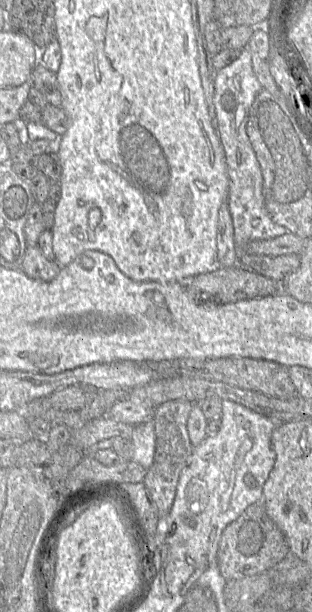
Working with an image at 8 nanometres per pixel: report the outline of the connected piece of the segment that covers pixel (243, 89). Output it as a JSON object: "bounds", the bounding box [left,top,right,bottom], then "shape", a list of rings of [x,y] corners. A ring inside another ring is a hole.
{"bounds":[214,46,288,263],"shape":[[[246,46],[241,50],[240,55],[238,56],[238,58],[236,60],[234,60],[231,64],[223,67],[222,69],[220,69],[219,71],[217,71],[215,73],[214,105],[215,105],[216,116],[217,116],[217,134],[220,137],[220,141],[223,146],[223,149],[225,152],[225,157],[226,157],[227,171],[228,171],[228,177],[229,177],[229,194],[228,194],[227,201],[228,201],[228,206],[229,206],[230,214],[231,214],[232,221],[233,221],[234,240],[235,240],[235,245],[236,245],[237,251],[238,251],[238,263],[239,263],[239,253],[241,253],[241,255],[246,254],[246,253],[243,253],[243,247],[248,242],[255,241],[255,240],[269,240],[269,239],[273,239],[273,238],[276,238],[276,237],[279,237],[279,236],[282,236],[282,235],[288,233],[288,230],[285,227],[276,224],[271,219],[270,214],[265,207],[264,197],[263,197],[263,192],[262,192],[263,176],[262,176],[260,165],[258,163],[258,160],[256,158],[255,152],[253,150],[253,147],[251,145],[251,142],[250,142],[250,139],[248,137],[247,130],[246,130],[250,108],[254,102],[256,95],[259,93],[259,91],[261,91],[261,89],[262,89],[262,86],[259,83],[259,81],[253,71],[251,53],[249,52],[248,49],[246,49]]]}

